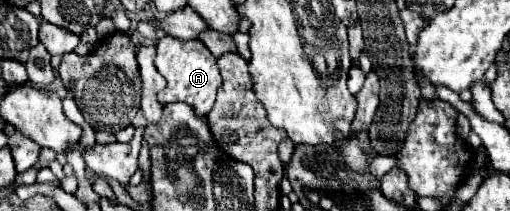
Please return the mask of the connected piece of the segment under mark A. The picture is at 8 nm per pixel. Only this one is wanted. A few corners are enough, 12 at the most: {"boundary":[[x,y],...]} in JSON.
{"boundary":[[199,39],[157,41],[163,105],[213,109],[223,79]]}

